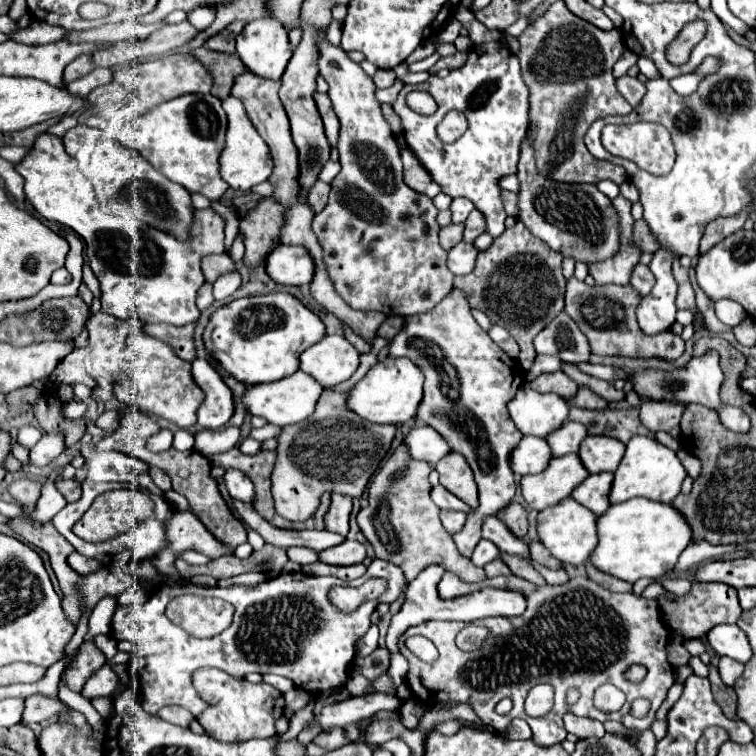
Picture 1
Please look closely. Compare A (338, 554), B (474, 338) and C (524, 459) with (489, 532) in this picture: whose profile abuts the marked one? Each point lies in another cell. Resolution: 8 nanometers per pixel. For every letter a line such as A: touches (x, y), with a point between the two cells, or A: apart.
A: apart
B: touches (482, 521)
C: apart

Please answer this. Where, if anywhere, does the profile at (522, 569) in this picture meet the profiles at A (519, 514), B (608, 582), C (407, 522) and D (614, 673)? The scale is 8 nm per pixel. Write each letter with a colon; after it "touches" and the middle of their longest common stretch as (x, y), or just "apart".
A: apart
B: apart
C: apart
D: touches (527, 580)

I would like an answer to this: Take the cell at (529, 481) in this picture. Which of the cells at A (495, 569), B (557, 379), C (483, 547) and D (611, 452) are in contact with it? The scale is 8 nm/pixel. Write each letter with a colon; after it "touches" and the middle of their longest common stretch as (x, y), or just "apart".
A: apart
B: apart
C: apart
D: touches (583, 464)

